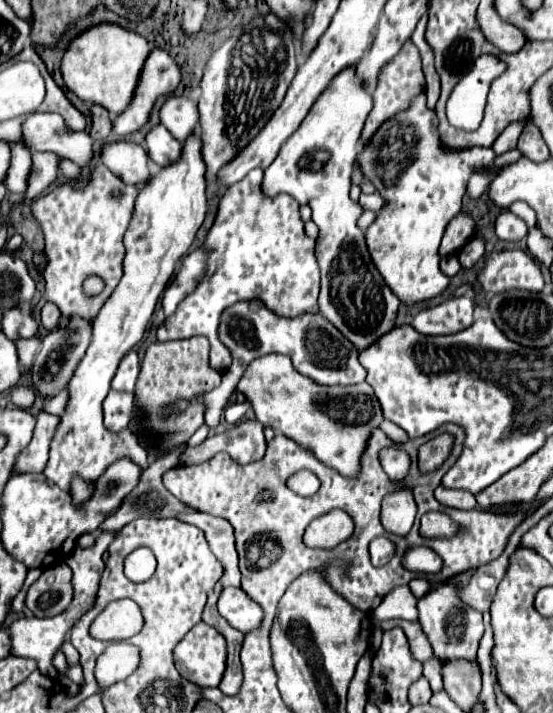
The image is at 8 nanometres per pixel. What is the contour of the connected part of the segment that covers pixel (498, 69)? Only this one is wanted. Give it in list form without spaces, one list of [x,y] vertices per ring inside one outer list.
[[[481,55],[473,69],[455,85],[447,99],[447,119],[457,129],[477,129],[483,119],[491,79],[505,71],[505,63]]]

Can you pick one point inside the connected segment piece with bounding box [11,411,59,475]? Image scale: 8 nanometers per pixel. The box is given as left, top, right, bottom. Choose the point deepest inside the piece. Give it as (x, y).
(31, 460)

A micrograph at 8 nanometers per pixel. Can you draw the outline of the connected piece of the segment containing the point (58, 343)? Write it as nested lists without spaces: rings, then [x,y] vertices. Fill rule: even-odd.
[[[73,317],[69,325],[45,335],[41,351],[37,353],[37,357],[33,361],[33,369],[31,369],[33,387],[39,393],[43,393],[43,397],[53,395],[67,385],[67,379],[71,379],[71,371],[77,367],[79,359],[83,357],[83,351],[87,349],[89,339],[91,339],[91,323],[83,323],[79,317]]]

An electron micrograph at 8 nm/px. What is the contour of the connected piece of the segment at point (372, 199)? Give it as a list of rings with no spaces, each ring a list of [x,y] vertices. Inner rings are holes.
[[[373,193],[373,195],[361,195],[359,205],[361,205],[363,209],[381,211],[381,207],[385,207],[385,199],[383,199],[379,193]]]

